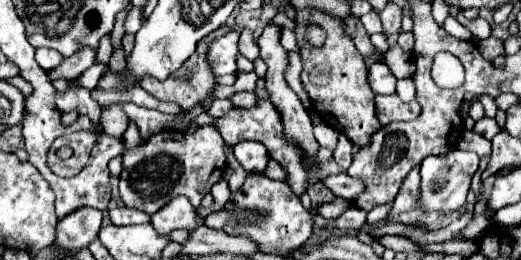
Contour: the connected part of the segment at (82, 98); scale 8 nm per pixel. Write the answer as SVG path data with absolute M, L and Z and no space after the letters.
M69 84L65 92L57 92L55 103L61 113L76 110L79 114L87 114L93 122L99 120L101 106L91 98L87 88Z

